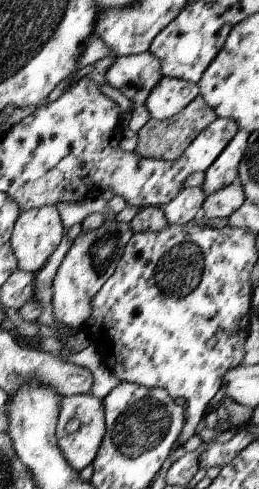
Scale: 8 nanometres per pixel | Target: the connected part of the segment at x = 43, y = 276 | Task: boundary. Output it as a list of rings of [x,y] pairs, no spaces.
[[[65,232],[65,238],[61,239],[61,246],[57,247],[57,250],[53,252],[51,258],[45,263],[45,266],[41,268],[39,272],[36,272],[35,294],[33,300],[36,300],[39,304],[39,308],[41,308],[41,316],[38,318],[38,324],[40,325],[57,326],[57,328],[65,330],[65,326],[55,321],[53,314],[52,280],[71,245],[71,238],[69,238],[69,234]]]

